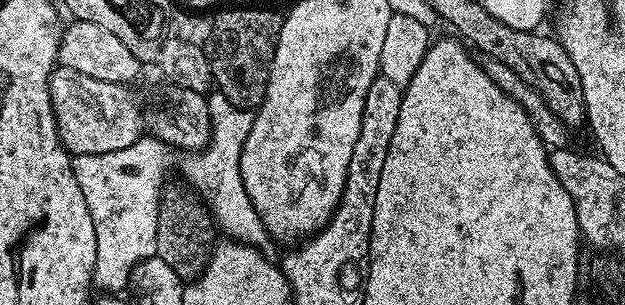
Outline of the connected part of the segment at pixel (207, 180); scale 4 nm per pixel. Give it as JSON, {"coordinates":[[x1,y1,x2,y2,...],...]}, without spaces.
{"coordinates":[[219,91,209,92,207,98,212,120,212,138,208,141,206,148,183,154,185,177,183,180,207,205,213,222,225,238,244,245,251,245,259,251,267,250,266,247,270,244,268,232,258,211,254,211,250,197,246,195,240,170,242,147,246,135,250,135,253,114,242,107,234,107,234,103,230,103,230,99,226,99,226,95,222,95]]}

